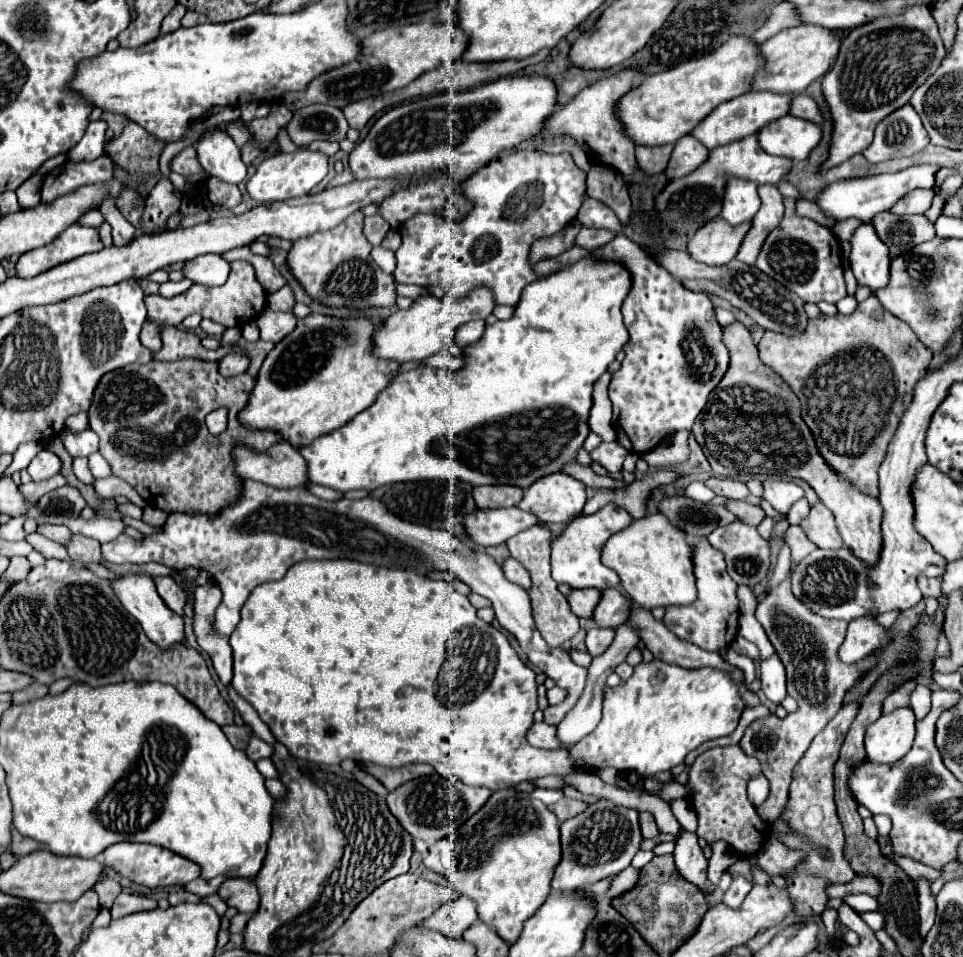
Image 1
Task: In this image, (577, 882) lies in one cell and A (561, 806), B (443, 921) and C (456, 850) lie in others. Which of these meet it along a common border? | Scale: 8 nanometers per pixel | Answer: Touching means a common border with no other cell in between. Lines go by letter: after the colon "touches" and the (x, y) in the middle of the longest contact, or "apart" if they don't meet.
A: touches (575, 815)
B: apart
C: touches (560, 859)

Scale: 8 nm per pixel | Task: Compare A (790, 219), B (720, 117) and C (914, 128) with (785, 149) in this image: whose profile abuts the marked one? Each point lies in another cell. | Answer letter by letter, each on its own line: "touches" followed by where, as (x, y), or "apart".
A: apart
B: touches (770, 121)
C: apart

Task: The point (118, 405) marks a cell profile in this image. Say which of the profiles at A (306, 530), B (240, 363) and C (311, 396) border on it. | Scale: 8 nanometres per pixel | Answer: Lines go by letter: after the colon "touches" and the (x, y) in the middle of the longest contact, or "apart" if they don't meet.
A: touches (180, 512)
B: touches (225, 376)
C: touches (255, 428)

